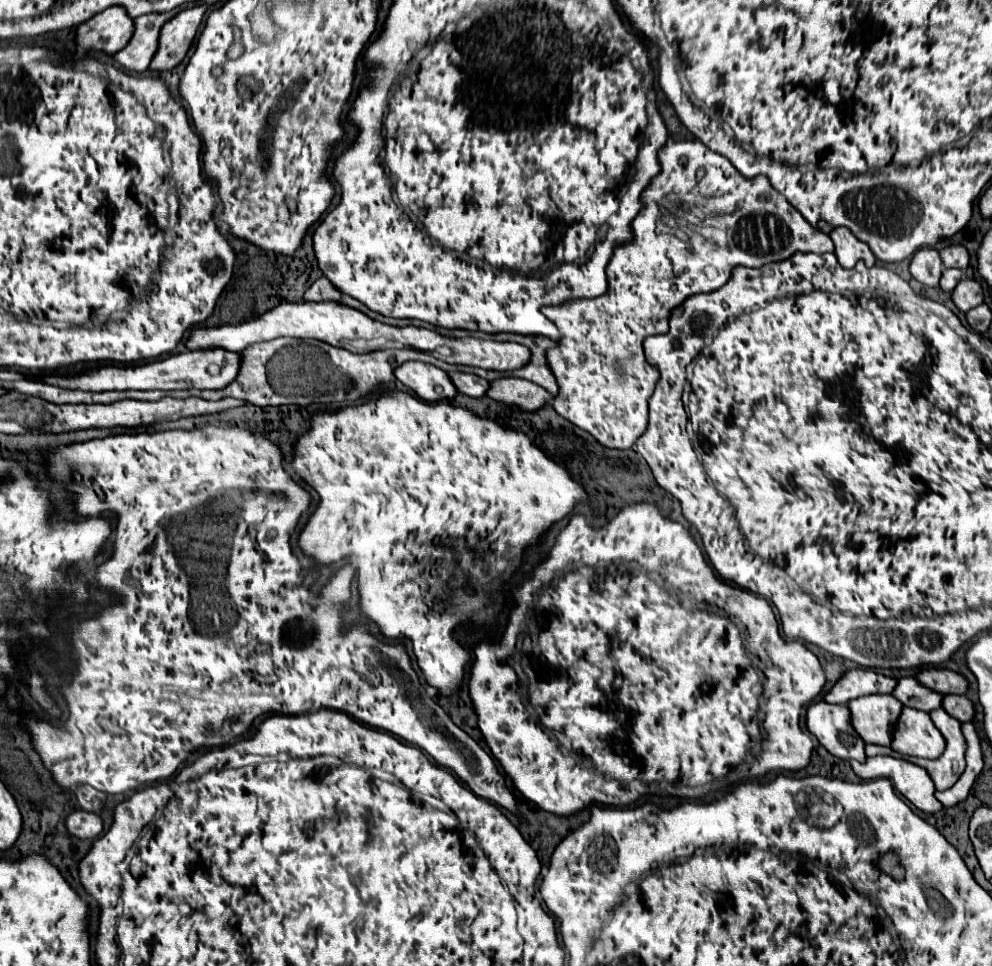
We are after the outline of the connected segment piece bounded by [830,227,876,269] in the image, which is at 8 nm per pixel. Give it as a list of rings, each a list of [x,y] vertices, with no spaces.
[[[836,227],[830,233],[830,237],[832,237],[834,247],[836,247],[834,253],[836,253],[836,257],[844,269],[852,269],[860,259],[866,261],[868,267],[872,267],[876,263],[876,257],[870,251],[870,247],[864,241],[860,241],[858,237],[854,237],[850,229]]]

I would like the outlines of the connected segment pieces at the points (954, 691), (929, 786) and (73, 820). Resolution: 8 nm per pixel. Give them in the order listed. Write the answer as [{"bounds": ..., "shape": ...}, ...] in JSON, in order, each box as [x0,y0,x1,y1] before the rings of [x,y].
[{"bounds":[916,667,968,695],"shape":[[[930,667],[930,669],[924,669],[922,673],[916,675],[916,679],[942,693],[942,695],[966,695],[968,693],[968,679],[962,677],[960,673],[954,673],[950,669],[942,669],[942,667]]]},{"bounds":[850,757,942,813],"shape":[[[868,757],[866,763],[850,761],[854,773],[860,779],[880,779],[886,777],[894,783],[894,787],[920,811],[938,813],[942,809],[940,801],[936,801],[936,787],[924,767],[918,767],[910,761],[896,757]]]},{"bounds":[66,809,102,839],"shape":[[[80,809],[66,819],[66,829],[70,835],[78,839],[94,839],[102,833],[102,819],[96,813],[88,813]]]}]

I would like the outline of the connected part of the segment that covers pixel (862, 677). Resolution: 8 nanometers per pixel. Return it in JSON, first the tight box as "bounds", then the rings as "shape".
{"bounds":[824,669,896,703],"shape":[[[850,669],[840,681],[828,691],[824,701],[828,703],[850,703],[852,699],[874,695],[874,693],[892,693],[896,687],[896,679],[874,673],[870,669]]]}

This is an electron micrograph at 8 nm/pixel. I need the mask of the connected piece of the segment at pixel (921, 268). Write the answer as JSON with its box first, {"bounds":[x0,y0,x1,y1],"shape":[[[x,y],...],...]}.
{"bounds":[910,249,944,287],"shape":[[[920,249],[910,263],[910,273],[914,279],[918,279],[922,285],[928,287],[938,287],[940,277],[942,277],[944,265],[940,261],[940,253],[936,249]]]}

